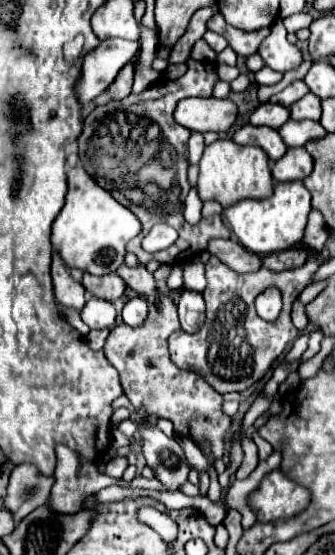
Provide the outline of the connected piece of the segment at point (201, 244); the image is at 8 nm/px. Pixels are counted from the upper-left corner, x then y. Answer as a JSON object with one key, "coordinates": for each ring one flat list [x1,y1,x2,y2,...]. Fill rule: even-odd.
{"coordinates":[[187,60,187,66,189,66,187,72,177,80,165,78,165,82,155,84,153,88,145,90,143,94,129,94,123,100,115,100,115,102,109,102,105,106,95,106,89,112,89,116,83,120,83,132,79,136,79,158,81,158,81,164,87,170,87,174,101,188,109,190,111,196,117,198,125,208,129,208,143,224,143,232,137,234,127,244,127,252,133,252,139,258,141,264,145,264,151,258,155,258,163,264,173,264,173,262,185,258,187,252,193,258,193,256,207,250,207,242,211,238,229,238,231,236,229,228,223,224,219,214,213,214,209,218,201,218,199,224,195,224,195,226,191,226,183,218,183,202,185,202,185,196,189,192,187,140,191,136,191,130,179,126,173,120,173,112,175,112,175,106,181,98,211,96,213,84,217,82,217,72,215,72,213,62],[143,160,147,160,147,164,159,162,159,168,163,168,163,170,171,168,173,170,173,188,169,192,161,190,157,194,139,194,141,180,137,178,137,170,139,170],[127,186,137,188,137,192,127,194,125,192],[159,222,173,226,179,232,179,238,167,250,149,254,141,248,141,240]]}

